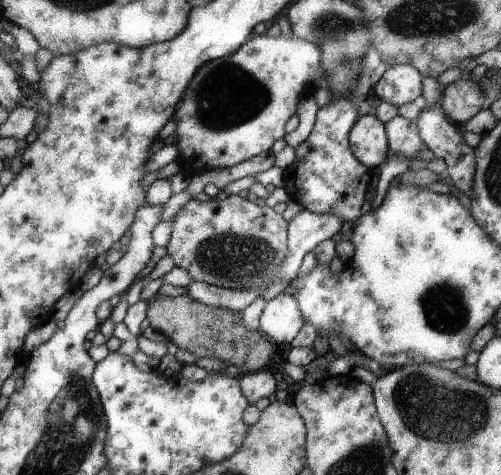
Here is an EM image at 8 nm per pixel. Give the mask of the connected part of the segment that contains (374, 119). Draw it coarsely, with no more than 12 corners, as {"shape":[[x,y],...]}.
{"shape":[[374,111],[351,129],[352,153],[372,170],[390,155]]}

